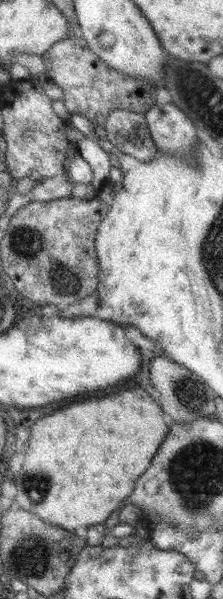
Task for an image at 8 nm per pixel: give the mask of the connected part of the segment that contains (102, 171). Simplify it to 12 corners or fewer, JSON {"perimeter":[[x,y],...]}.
{"perimeter":[[82,136],[74,143],[91,168],[95,193],[108,181],[110,156],[95,141]]}

